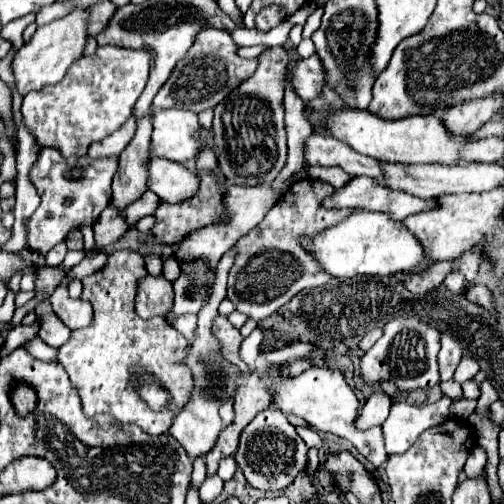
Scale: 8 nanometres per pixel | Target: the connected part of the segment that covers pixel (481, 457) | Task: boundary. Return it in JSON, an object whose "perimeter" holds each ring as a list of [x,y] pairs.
{"perimeter":[[[478,446],[478,448],[472,452],[472,456],[468,456],[468,460],[466,460],[466,466],[464,466],[466,476],[472,478],[472,480],[480,478],[480,476],[482,476],[482,470],[484,470],[484,464],[486,464],[486,452]]]}

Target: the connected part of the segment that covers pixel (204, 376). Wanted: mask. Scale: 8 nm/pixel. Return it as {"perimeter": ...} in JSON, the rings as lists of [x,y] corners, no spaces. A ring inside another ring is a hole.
{"perimeter":[[[234,248],[222,256],[222,260],[220,260],[220,264],[216,268],[216,278],[214,278],[214,286],[212,286],[208,304],[198,312],[196,340],[194,340],[192,346],[188,346],[188,358],[186,358],[186,364],[190,366],[192,376],[196,380],[196,388],[192,390],[190,402],[180,412],[176,412],[174,422],[170,426],[170,434],[180,442],[180,446],[186,450],[186,454],[190,458],[206,456],[214,448],[214,444],[218,440],[218,434],[222,430],[222,420],[218,416],[218,408],[228,398],[232,398],[232,394],[236,392],[236,384],[238,384],[238,380],[242,376],[226,358],[222,358],[220,342],[212,336],[212,330],[210,330],[212,320],[218,316],[218,304],[226,296],[226,274],[228,274],[228,270],[232,266],[232,260],[234,260]]]}

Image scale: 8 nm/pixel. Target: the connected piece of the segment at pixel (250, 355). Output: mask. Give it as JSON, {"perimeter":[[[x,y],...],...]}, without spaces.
{"perimeter":[[[259,327],[246,337],[240,347],[240,357],[249,367],[249,374],[252,374],[256,369],[256,359],[259,355],[259,347],[263,340],[263,333]]]}

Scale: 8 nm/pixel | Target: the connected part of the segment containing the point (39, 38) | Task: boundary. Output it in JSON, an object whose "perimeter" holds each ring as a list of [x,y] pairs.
{"perimeter":[[[76,8],[66,18],[40,26],[34,32],[34,36],[14,54],[10,68],[12,68],[14,80],[16,80],[16,90],[20,96],[26,96],[28,92],[40,90],[48,84],[56,84],[64,78],[70,64],[84,54],[86,18],[88,18],[88,8]]]}

